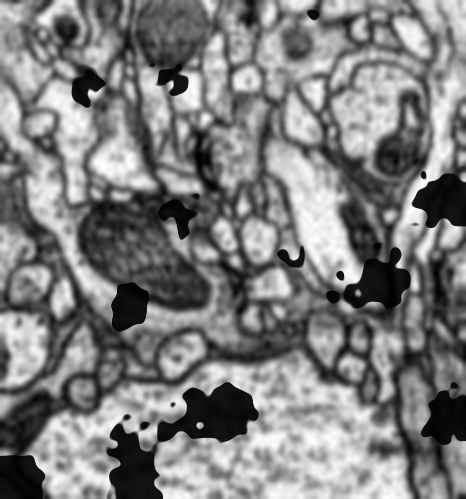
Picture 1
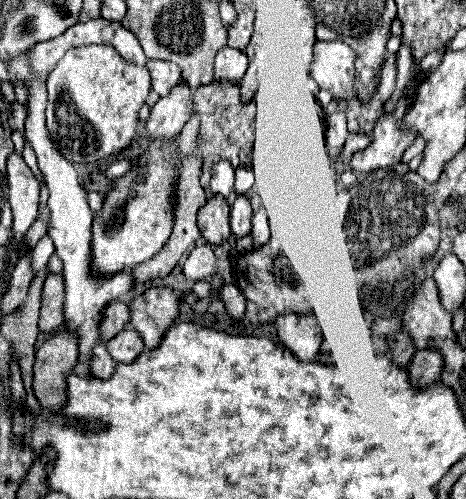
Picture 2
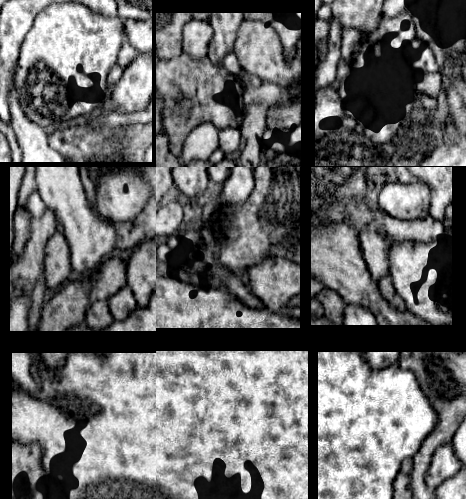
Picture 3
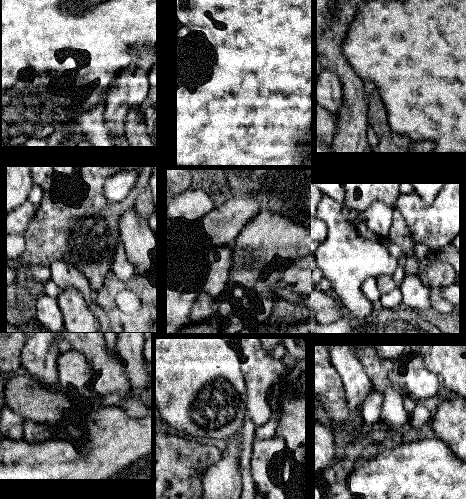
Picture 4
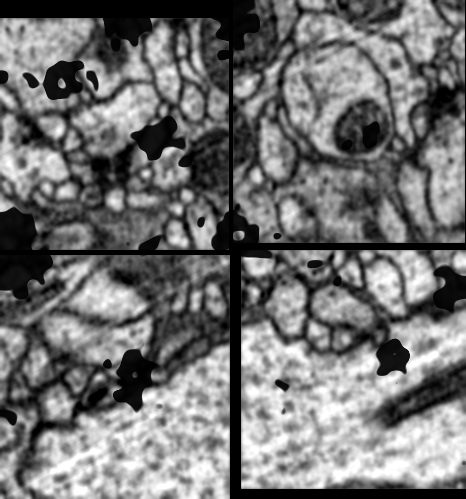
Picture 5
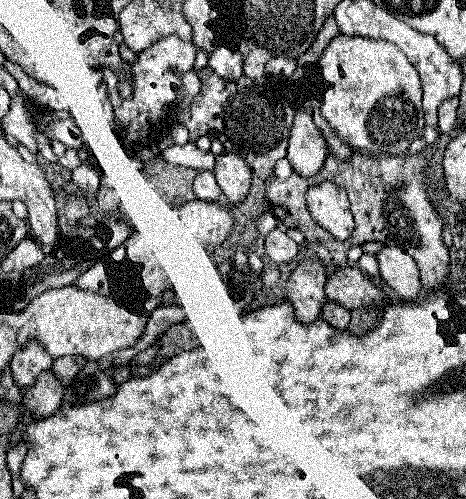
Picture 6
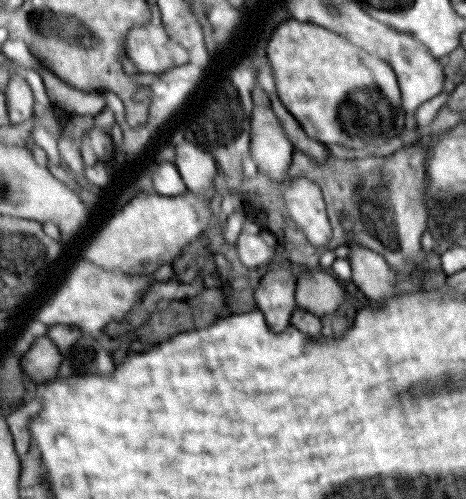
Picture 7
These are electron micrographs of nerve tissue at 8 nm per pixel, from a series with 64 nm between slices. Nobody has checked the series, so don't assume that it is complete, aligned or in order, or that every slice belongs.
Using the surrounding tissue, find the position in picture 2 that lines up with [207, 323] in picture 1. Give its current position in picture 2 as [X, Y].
[270, 304]

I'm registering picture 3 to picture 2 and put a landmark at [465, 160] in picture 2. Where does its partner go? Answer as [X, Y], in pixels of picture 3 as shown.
[417, 119]

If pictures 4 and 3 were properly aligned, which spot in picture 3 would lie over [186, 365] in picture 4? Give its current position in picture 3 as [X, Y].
[70, 51]

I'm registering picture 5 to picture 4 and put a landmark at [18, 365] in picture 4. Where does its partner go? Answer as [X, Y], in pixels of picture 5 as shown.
[327, 277]

